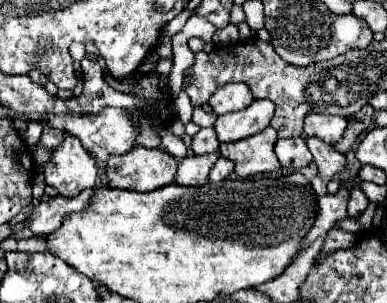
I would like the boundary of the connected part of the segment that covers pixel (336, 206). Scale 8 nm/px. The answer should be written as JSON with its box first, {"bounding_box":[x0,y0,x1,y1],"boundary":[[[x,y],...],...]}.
{"bounding_box":[299,186,349,250],"boundary":[[[341,186],[337,194],[333,196],[323,196],[319,198],[319,214],[317,214],[317,222],[315,226],[311,226],[307,238],[303,238],[303,246],[299,246],[299,250],[305,250],[307,246],[311,246],[319,236],[327,234],[337,220],[347,216],[347,200],[349,200],[349,192]]]}

